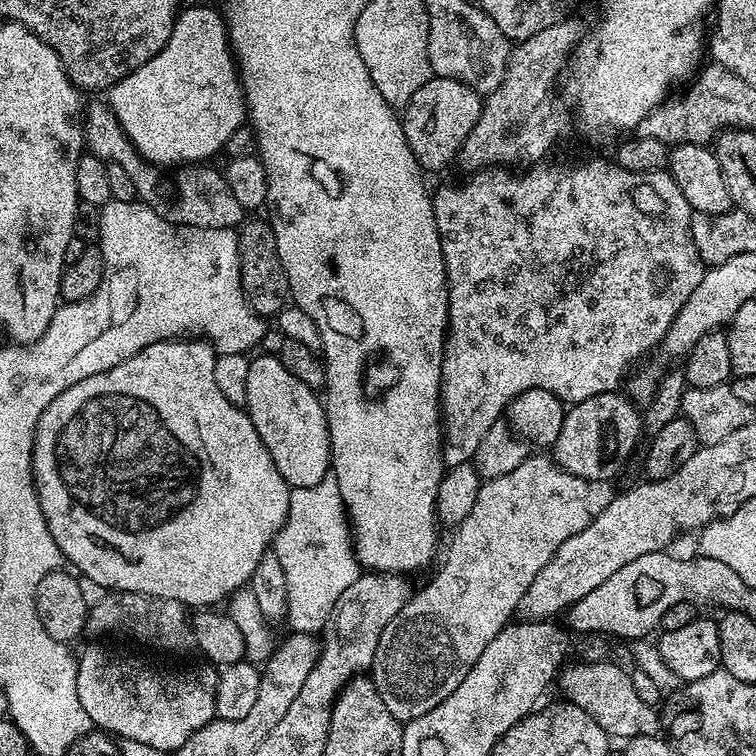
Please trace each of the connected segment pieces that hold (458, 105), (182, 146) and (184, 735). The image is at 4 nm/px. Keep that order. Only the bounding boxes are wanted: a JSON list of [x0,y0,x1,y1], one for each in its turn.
[[402,75,481,173],[106,4,246,166],[76,648,218,754]]

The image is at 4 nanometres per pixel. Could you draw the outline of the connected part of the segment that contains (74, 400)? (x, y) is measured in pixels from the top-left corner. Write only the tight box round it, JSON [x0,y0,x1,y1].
[32,338,290,610]

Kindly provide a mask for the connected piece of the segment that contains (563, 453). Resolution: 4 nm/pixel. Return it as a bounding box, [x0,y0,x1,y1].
[550,391,642,482]

